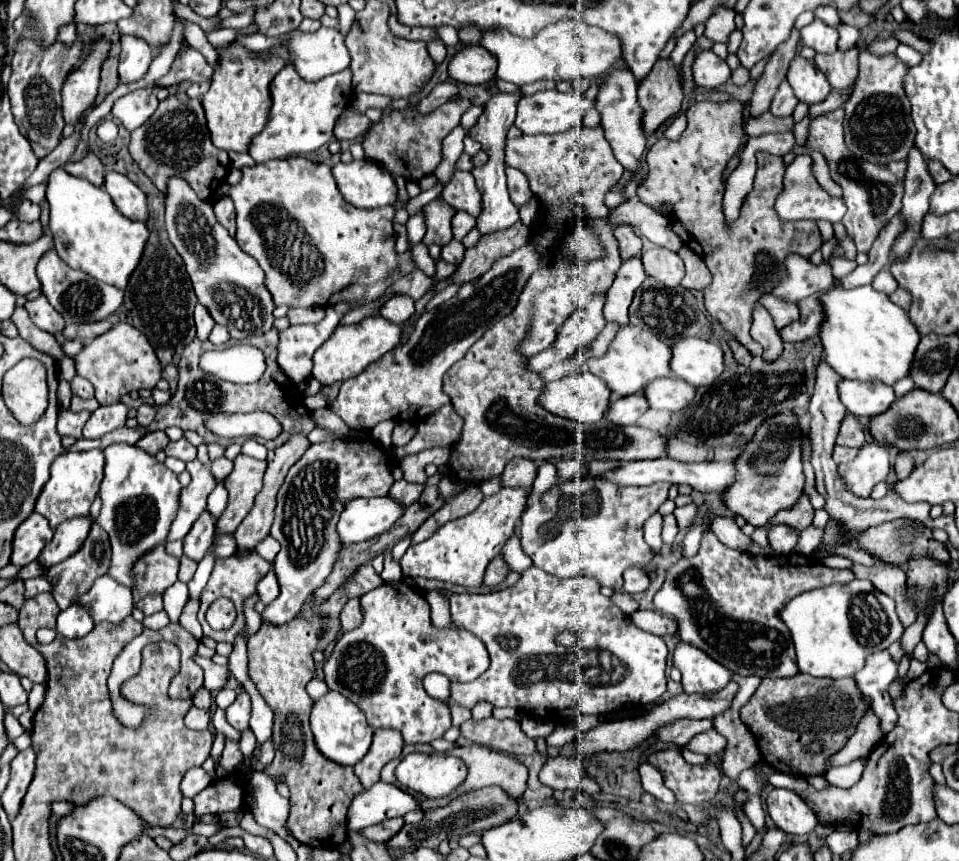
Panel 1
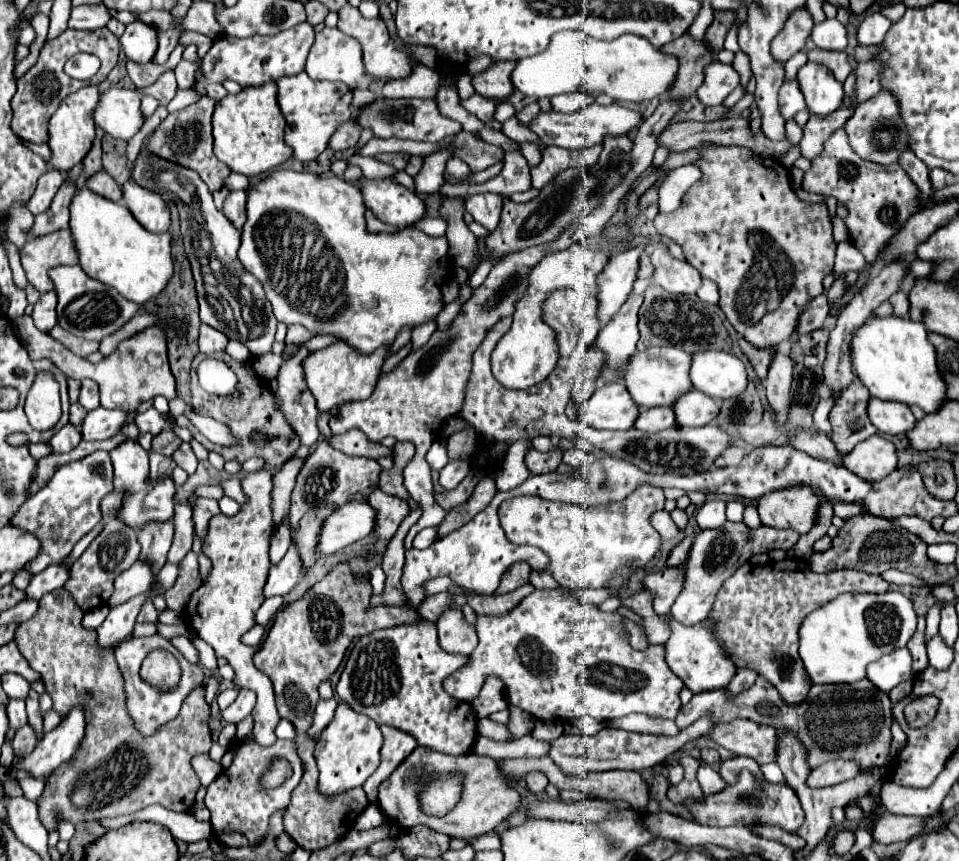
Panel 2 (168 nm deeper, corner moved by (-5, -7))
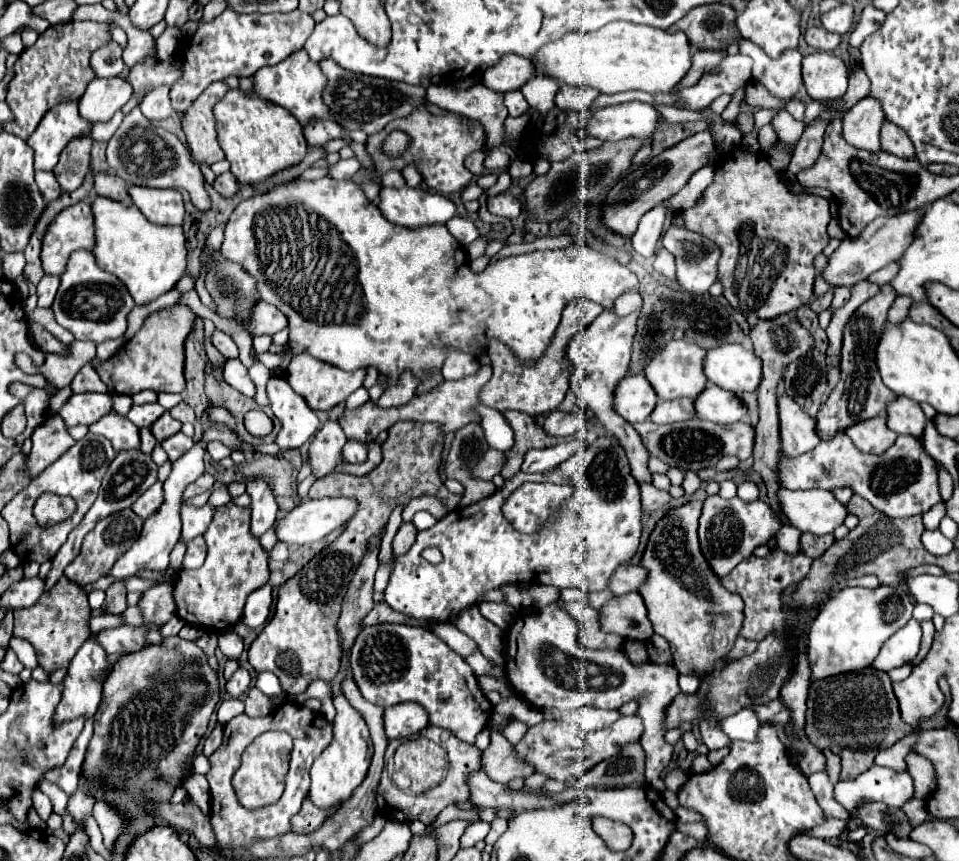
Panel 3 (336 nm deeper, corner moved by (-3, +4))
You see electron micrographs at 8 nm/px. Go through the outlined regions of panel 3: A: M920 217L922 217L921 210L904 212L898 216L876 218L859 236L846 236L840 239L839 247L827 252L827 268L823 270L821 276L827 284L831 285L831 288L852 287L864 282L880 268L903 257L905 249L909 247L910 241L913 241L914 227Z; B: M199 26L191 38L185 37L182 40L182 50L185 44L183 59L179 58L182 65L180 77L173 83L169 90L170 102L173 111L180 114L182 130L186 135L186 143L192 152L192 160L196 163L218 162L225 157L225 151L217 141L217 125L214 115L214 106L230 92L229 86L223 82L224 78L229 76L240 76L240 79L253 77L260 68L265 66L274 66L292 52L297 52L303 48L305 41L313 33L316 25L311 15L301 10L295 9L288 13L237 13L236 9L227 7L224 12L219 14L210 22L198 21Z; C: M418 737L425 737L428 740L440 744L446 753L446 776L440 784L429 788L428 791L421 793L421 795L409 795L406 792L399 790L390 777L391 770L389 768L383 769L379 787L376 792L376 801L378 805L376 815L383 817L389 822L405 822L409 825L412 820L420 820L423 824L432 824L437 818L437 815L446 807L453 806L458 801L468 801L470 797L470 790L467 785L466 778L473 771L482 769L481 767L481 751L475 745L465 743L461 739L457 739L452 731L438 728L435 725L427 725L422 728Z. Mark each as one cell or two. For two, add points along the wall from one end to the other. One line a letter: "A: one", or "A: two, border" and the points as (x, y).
A: one
B: two, border (222, 81), (218, 80), (211, 83), (181, 116)
C: one

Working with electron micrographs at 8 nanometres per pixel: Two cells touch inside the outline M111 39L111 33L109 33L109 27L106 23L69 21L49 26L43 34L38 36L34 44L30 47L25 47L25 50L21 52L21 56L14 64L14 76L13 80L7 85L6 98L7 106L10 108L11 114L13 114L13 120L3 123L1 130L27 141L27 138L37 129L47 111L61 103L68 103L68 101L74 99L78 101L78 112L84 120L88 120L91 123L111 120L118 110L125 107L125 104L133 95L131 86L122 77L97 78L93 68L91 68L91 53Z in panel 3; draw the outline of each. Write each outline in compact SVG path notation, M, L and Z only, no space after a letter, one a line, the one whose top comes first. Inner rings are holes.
M69 21L49 26L34 44L25 47L14 64L14 76L7 85L6 98L13 120L3 123L1 130L27 141L47 111L61 103L79 101L86 84L95 78L90 63L91 53L111 39L106 23Z
M122 77L93 78L78 101L81 118L89 122L107 122L125 107L133 90Z

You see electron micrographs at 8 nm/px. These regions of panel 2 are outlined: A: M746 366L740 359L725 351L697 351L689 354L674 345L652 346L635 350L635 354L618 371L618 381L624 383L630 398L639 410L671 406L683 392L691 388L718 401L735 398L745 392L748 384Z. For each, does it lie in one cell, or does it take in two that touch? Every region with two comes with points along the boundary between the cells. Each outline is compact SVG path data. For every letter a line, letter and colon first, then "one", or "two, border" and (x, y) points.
A: two, border (692, 354), (690, 357), (689, 379), (693, 387)

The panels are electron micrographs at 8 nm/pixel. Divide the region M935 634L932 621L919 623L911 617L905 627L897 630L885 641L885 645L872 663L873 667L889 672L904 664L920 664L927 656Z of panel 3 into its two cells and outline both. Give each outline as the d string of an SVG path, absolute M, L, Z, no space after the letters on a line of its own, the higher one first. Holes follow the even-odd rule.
M911 617L905 627L897 630L885 641L885 645L872 663L873 667L889 672L893 668L912 663L919 652L921 640L921 625Z
M923 621L920 622L920 625L922 629L922 640L917 657L912 660L913 665L920 664L925 656L927 656L936 634L935 626L932 625L932 621Z

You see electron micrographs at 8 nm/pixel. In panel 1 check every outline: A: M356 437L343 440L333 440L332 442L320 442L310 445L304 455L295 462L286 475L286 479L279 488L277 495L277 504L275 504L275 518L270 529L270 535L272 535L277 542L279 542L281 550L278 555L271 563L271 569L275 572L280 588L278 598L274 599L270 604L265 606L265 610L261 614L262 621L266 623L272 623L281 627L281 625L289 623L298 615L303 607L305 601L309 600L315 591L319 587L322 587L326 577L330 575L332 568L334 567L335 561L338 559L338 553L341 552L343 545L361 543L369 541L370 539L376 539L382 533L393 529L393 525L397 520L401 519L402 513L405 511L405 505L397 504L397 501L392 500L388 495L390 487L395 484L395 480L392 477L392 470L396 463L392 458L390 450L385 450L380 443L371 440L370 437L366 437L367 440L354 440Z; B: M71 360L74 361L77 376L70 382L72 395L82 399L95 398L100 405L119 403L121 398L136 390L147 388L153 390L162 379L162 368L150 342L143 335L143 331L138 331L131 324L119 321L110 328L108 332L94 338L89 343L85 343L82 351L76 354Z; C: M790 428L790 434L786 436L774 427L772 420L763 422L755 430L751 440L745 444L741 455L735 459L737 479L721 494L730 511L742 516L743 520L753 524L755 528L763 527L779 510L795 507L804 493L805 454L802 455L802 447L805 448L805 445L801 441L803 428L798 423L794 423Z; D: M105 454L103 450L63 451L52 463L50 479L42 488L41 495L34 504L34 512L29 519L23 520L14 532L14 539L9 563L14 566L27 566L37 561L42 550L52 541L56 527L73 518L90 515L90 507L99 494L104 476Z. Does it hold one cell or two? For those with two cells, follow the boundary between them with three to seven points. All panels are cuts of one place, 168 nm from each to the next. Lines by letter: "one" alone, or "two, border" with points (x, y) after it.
A: two, border (386, 496), (357, 496), (350, 499), (344, 505), (335, 523), (337, 537), (343, 544)
B: two, border (77, 375), (82, 375), (91, 383), (95, 397)
C: one
D: two, border (34, 511), (40, 514), (54, 531)

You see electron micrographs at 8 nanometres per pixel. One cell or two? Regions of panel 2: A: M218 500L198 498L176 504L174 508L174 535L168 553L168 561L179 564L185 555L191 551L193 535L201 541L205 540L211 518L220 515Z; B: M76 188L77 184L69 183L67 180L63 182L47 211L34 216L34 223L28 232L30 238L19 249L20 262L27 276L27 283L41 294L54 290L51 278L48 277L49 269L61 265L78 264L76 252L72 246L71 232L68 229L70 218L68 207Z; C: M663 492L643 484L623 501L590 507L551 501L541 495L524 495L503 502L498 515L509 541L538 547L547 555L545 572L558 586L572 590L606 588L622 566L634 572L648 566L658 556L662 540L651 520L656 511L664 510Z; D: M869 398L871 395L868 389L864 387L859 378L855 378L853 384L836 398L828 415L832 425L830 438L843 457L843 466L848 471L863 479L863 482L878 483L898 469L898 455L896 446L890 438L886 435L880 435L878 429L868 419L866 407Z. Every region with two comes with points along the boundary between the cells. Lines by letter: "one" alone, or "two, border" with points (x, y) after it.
A: two, border (194, 501), (192, 520), (195, 534)
B: two, border (67, 228), (48, 233), (30, 238)
C: one
D: two, border (877, 433), (873, 433), (859, 442), (843, 457)

